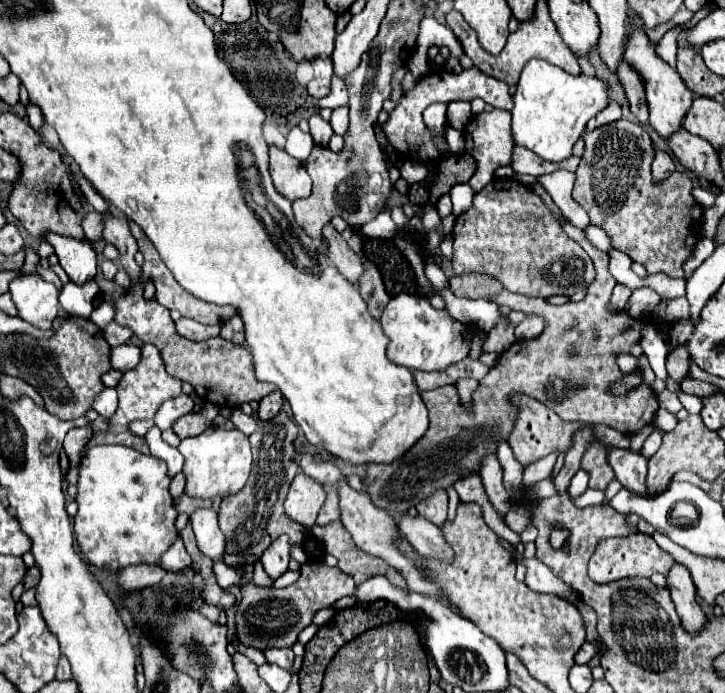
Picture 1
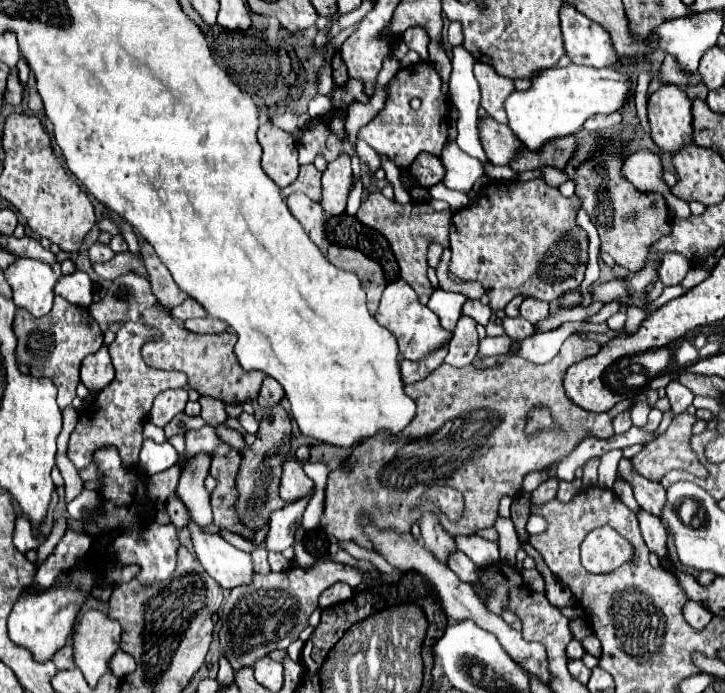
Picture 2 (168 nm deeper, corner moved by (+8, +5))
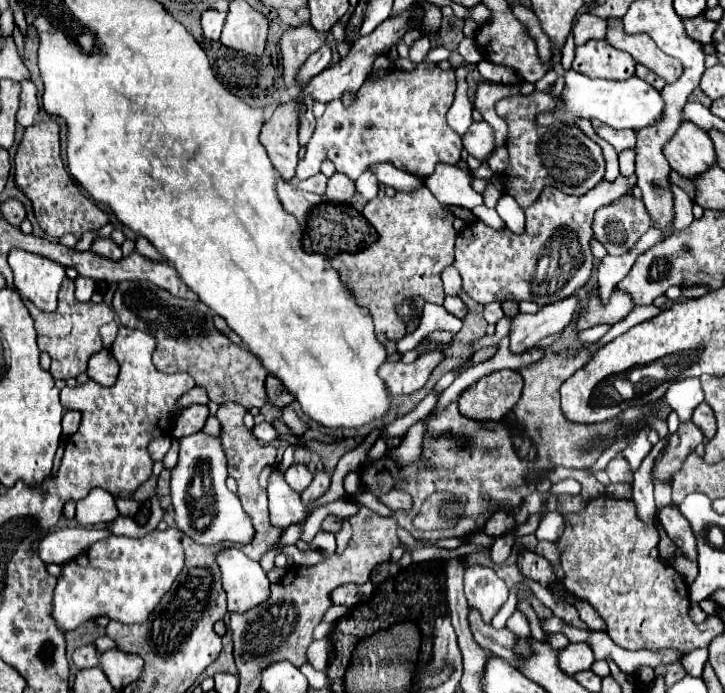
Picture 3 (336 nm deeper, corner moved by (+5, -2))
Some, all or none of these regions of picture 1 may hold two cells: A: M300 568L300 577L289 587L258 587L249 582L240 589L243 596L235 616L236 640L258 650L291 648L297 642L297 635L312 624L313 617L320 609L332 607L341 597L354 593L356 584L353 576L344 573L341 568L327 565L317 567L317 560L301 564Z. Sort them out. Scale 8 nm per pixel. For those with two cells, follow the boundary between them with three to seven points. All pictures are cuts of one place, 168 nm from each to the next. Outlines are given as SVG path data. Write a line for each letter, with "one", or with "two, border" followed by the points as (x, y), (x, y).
A: one

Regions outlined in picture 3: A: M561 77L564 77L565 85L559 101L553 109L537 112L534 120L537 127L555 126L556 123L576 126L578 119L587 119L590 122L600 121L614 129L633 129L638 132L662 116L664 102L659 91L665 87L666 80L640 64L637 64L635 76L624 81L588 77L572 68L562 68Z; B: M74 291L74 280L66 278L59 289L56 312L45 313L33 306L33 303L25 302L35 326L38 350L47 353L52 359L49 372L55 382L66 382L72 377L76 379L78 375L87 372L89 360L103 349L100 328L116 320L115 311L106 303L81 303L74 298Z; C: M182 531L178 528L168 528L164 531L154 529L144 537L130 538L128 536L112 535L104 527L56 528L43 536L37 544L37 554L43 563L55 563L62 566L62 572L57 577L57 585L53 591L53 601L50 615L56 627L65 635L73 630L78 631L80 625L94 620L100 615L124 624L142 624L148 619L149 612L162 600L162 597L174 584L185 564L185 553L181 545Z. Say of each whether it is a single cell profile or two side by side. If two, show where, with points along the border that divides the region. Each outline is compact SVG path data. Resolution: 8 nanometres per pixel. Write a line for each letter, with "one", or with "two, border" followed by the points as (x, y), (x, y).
A: two, border (634, 76), (647, 82), (658, 91)
B: one
C: two, border (111, 534), (97, 540), (62, 566)

